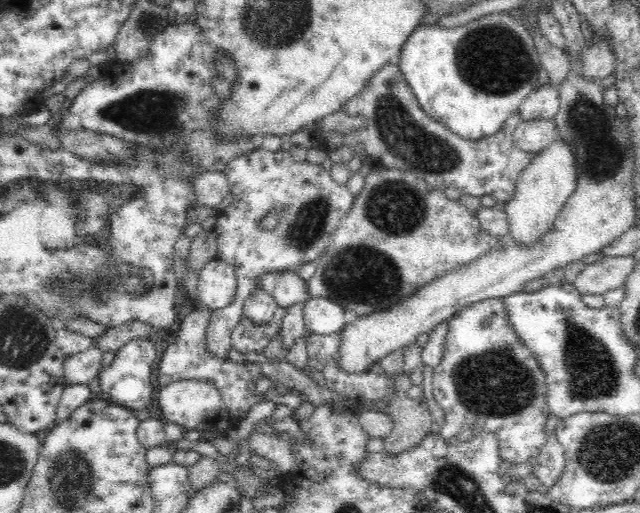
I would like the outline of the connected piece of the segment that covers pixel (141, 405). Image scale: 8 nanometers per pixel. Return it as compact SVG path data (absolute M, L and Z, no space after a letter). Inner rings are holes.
M145 338L133 339L119 348L110 366L103 367L99 371L100 392L98 397L112 404L125 406L127 409L143 421L149 418L149 403L153 397L153 385L151 384L151 367L157 359L157 349L152 340Z

